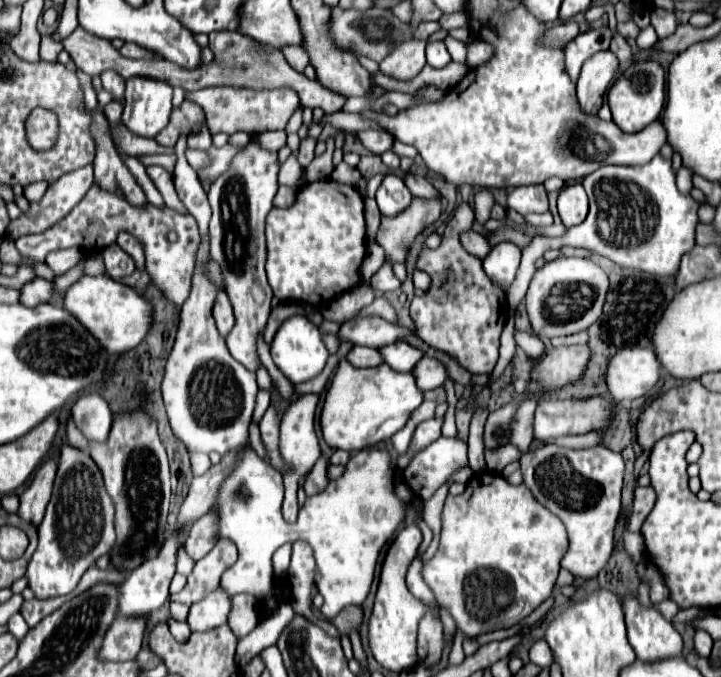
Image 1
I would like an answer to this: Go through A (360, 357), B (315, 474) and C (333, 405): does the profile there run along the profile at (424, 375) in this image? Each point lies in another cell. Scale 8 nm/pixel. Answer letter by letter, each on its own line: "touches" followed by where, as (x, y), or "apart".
A: apart
B: apart
C: touches (416, 382)

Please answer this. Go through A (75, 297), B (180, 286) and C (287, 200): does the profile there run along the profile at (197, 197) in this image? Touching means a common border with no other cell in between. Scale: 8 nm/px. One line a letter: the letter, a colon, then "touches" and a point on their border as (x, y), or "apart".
A: apart
B: touches (195, 221)
C: apart

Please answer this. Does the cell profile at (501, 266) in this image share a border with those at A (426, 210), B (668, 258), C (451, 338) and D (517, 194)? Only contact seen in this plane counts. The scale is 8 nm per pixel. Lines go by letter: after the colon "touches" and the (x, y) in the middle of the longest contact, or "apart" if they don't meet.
A: apart
B: touches (516, 273)
C: touches (490, 279)
D: apart

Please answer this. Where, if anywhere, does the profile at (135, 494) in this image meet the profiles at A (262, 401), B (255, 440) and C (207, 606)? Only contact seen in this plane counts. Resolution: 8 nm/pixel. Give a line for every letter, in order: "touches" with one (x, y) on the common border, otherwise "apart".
A: apart
B: apart
C: apart

